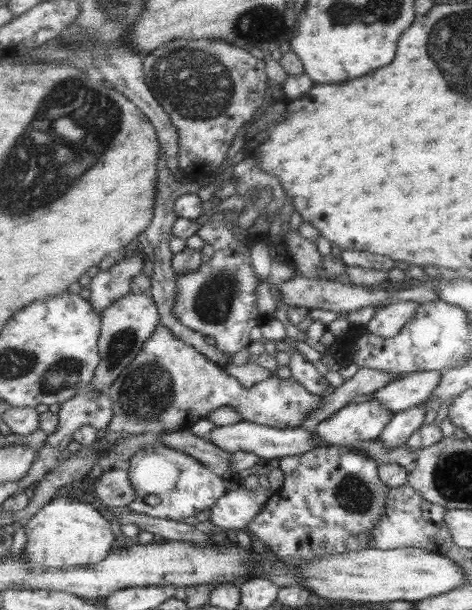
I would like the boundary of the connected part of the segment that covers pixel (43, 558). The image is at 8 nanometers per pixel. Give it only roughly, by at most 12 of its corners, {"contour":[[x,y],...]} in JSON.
{"contour":[[54,498],[24,526],[26,562],[100,563],[116,541],[92,503]]}

